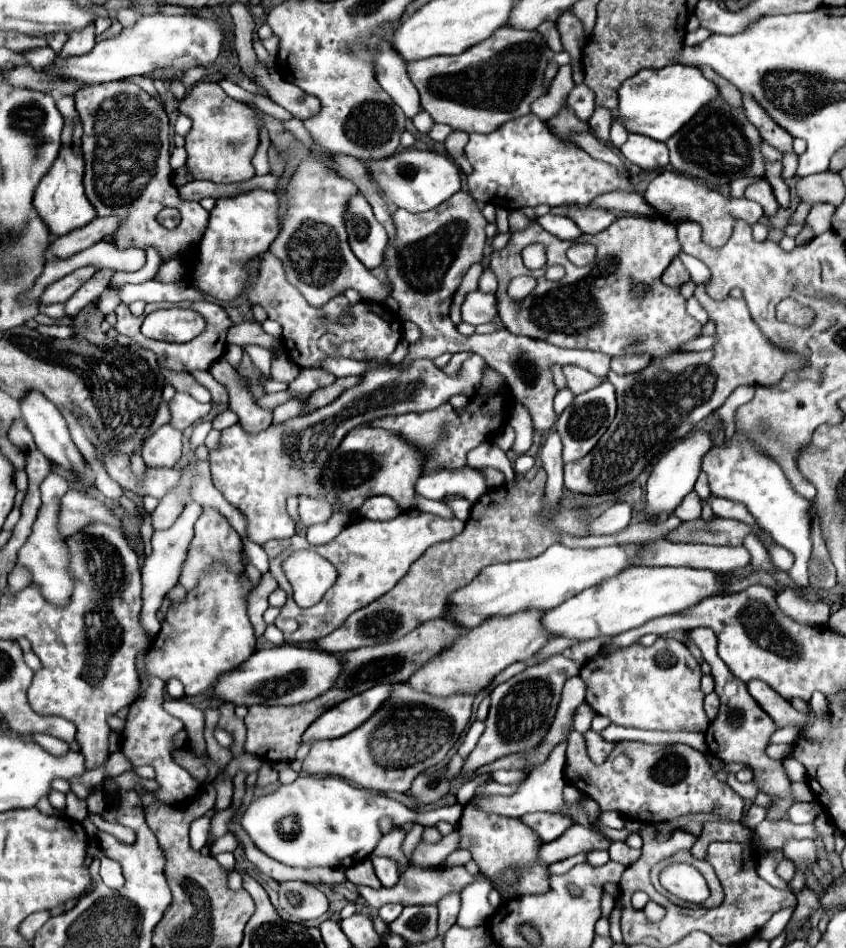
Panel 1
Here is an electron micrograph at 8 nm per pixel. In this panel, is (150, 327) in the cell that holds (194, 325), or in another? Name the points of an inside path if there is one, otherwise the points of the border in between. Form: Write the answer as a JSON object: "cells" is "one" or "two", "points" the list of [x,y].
{"cells":"one","points":[[172,327]]}

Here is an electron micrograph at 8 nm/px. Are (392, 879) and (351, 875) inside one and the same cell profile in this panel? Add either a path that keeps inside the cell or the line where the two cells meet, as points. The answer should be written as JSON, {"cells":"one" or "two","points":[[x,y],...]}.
{"cells":"two","points":[[368,859],[372,862],[374,873],[376,873],[376,877],[378,877],[383,887]]}

